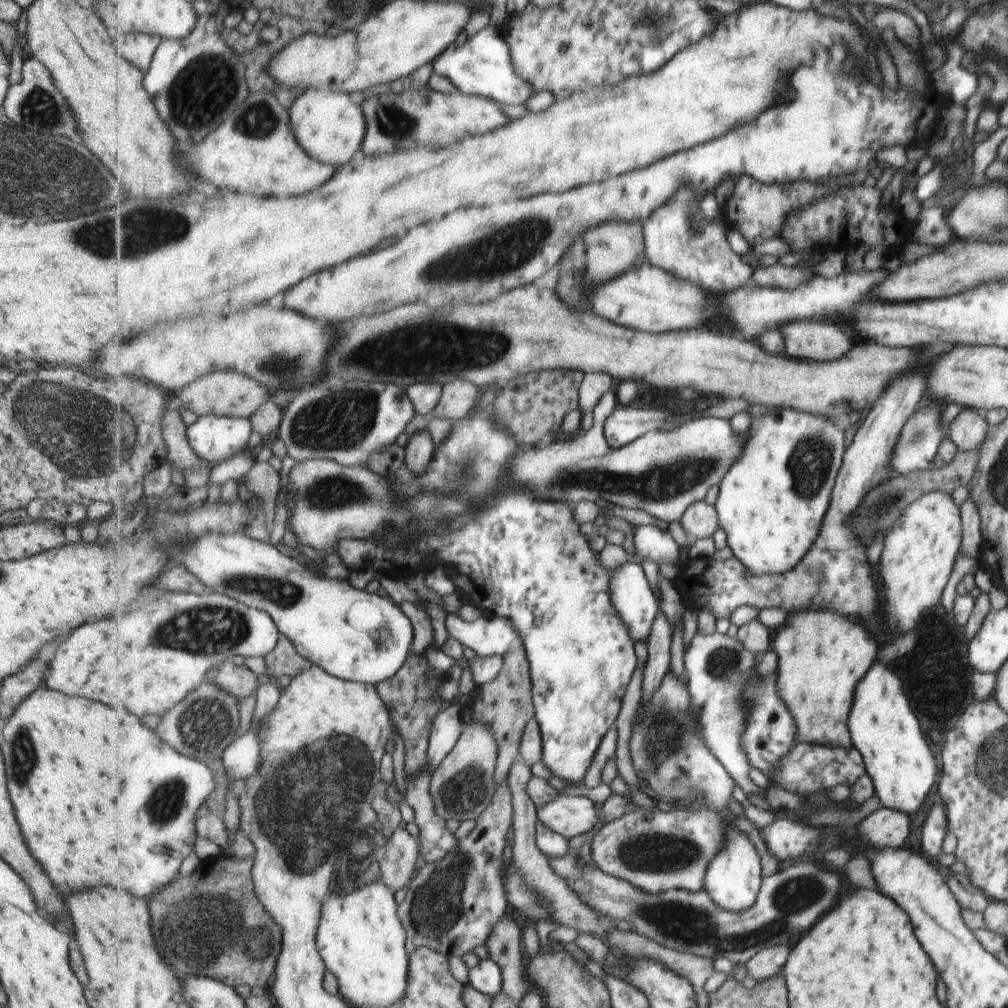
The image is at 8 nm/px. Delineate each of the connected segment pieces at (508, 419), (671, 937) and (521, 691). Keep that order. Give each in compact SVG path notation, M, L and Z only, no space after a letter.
M550 369L548 372L528 373L509 381L507 386L498 398L494 406L494 414L499 423L506 425L509 431L521 442L520 446L532 447L543 446L561 435L564 418L570 410L581 408L581 388L586 378L586 372L574 372L574 370Z
M576 850L566 853L563 857L548 857L552 866L570 883L577 891L580 898L602 915L613 919L626 920L634 930L648 938L685 953L694 953L718 960L728 958L738 965L747 965L762 950L772 948L782 941L788 941L794 946L801 938L808 934L812 924L818 922L822 914L826 914L840 897L840 876L834 872L826 872L818 868L820 863L817 858L805 858L798 860L795 864L788 864L786 869L775 875L765 877L760 896L756 904L744 912L732 912L721 907L709 893L708 889L671 890L653 893L643 889L628 879L607 873L597 865L585 862Z
M519 642L507 652L505 665L501 676L497 677L489 685L482 687L482 695L473 708L466 710L464 719L470 722L472 719L486 721L497 734L501 744L499 765L497 766L497 786L499 787L509 778L515 763L521 758L521 744L525 730L530 721L537 716L537 705L533 697L533 673L527 648Z

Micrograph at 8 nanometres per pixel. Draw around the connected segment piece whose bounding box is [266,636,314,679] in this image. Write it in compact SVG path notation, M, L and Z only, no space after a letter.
M282 636L277 648L266 657L266 660L268 675L276 678L290 676L295 679L314 666L313 662L307 659L286 636Z

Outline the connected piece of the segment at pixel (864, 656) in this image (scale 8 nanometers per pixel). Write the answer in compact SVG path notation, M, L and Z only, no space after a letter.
M796 609L788 614L778 630L775 648L779 652L779 697L786 702L795 720L798 714L798 722L802 722L800 736L797 730L795 742L824 743L844 748L852 746L847 718L856 683L872 666L878 652L878 644L872 634L862 624L852 622L832 610Z

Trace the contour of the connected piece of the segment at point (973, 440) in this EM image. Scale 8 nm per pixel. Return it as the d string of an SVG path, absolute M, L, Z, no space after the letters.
M966 407L949 426L948 436L957 444L960 452L980 448L986 438L989 424L983 412Z

